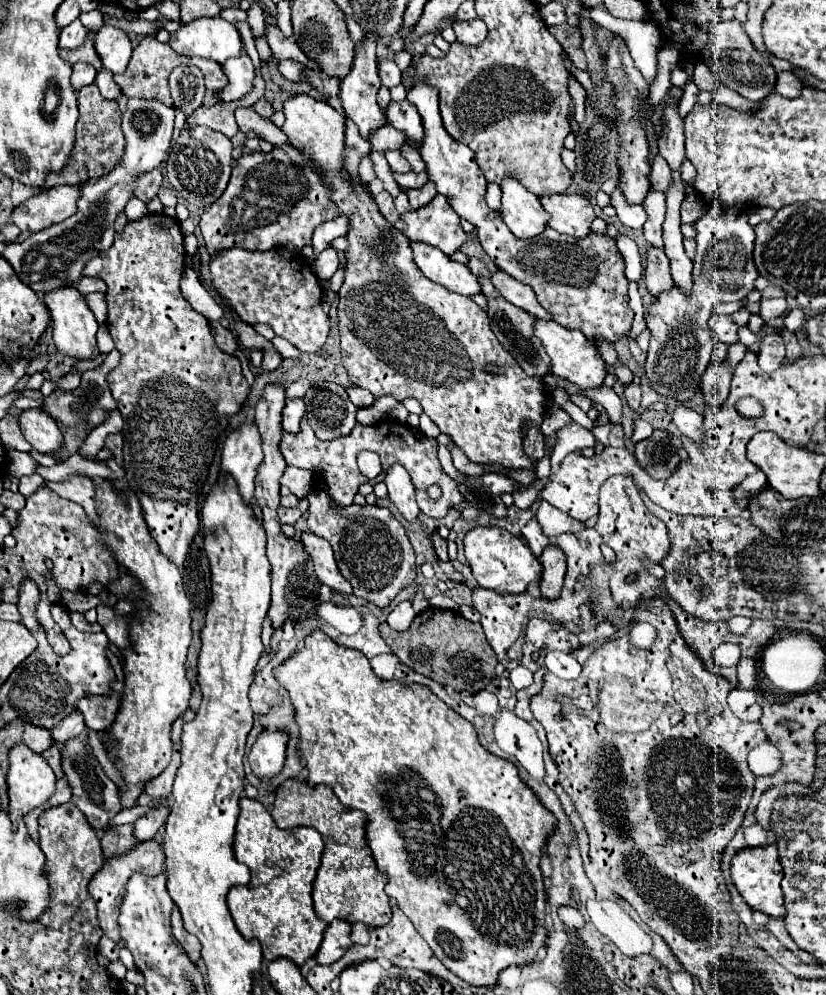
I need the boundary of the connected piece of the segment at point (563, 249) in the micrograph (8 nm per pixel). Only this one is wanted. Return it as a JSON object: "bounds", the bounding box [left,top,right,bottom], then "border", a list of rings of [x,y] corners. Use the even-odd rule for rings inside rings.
{"bounds":[407,74,633,344],"border":[[[415,74],[413,86],[407,88],[407,100],[419,110],[423,118],[425,138],[419,152],[427,164],[429,180],[435,184],[439,194],[449,198],[453,210],[477,228],[481,246],[497,264],[497,268],[531,286],[539,304],[551,312],[553,320],[565,328],[581,330],[587,340],[615,344],[619,338],[627,336],[633,322],[633,310],[629,308],[629,280],[623,272],[625,264],[623,256],[619,254],[617,240],[609,234],[597,232],[589,232],[589,236],[583,240],[573,240],[573,236],[559,234],[549,226],[533,240],[517,240],[517,236],[513,236],[513,232],[509,232],[507,224],[501,220],[501,214],[491,210],[485,202],[487,180],[475,164],[473,150],[453,140],[445,132],[439,116],[437,88],[429,86],[425,78]]]}

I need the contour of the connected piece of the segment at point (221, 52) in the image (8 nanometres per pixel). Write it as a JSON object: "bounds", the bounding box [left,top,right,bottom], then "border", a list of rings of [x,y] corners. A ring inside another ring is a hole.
{"bounds":[169,16,243,64],"border":[[[219,16],[197,18],[191,24],[183,24],[181,30],[171,34],[169,44],[177,54],[187,58],[199,56],[219,64],[233,56],[241,56],[243,52],[239,30]]]}

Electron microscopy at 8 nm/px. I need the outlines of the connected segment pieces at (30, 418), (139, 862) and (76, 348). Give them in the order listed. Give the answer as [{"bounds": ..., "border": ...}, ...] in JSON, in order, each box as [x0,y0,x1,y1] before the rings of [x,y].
[{"bounds":[19,408,63,454],"border":[[[41,408],[23,410],[19,416],[21,432],[33,450],[41,454],[51,454],[63,448],[63,434],[57,422],[45,414]]]},{"bounds":[89,838,163,944],"border":[[[153,838],[149,842],[143,842],[139,846],[135,846],[131,852],[119,856],[119,858],[111,858],[111,860],[105,860],[105,866],[93,876],[93,880],[89,882],[89,892],[93,896],[93,900],[97,902],[97,916],[99,916],[99,926],[103,930],[103,936],[111,938],[115,944],[121,942],[121,936],[119,936],[119,924],[117,924],[117,916],[119,916],[119,908],[121,908],[121,900],[125,896],[125,888],[127,888],[127,882],[129,878],[135,874],[135,872],[141,872],[141,874],[159,874],[161,868],[163,868],[163,852],[161,852],[161,844]]]},{"bounds":[43,286,101,360],"border":[[[69,286],[69,288],[59,288],[55,292],[47,292],[43,302],[47,304],[47,308],[53,316],[53,342],[55,342],[57,352],[71,356],[75,360],[93,360],[101,354],[97,348],[97,340],[95,340],[99,324],[97,324],[93,312],[89,310],[85,298],[75,288]]]}]

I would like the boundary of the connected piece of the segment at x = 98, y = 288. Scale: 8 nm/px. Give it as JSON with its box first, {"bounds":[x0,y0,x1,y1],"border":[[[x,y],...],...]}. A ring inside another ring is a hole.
{"bounds":[77,276,107,294],"border":[[[83,276],[77,284],[77,290],[81,294],[91,294],[91,292],[105,292],[107,286],[103,284],[101,278],[91,278],[91,276]]]}

